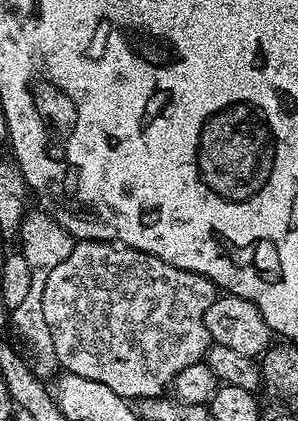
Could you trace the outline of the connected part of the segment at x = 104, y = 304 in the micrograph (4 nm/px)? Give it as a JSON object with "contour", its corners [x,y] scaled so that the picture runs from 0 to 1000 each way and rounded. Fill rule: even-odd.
{"contour":[[[285,568],[245,584],[235,610],[181,639],[154,658],[154,686],[141,686],[141,746],[154,751],[154,772],[168,772],[168,800],[181,800],[185,860],[215,869],[211,879],[235,891],[289,895],[302,905],[332,905],[356,914],[356,924],[383,924],[413,948],[466,952],[534,941],[547,919],[560,922],[638,867],[674,860],[698,841],[711,803],[691,781],[691,734],[705,734],[711,717],[732,708],[732,684],[685,653],[668,653],[624,639],[597,639],[584,629],[550,625],[523,606],[493,606],[453,596],[446,587],[419,587],[386,572],[339,572],[329,568]]]}

